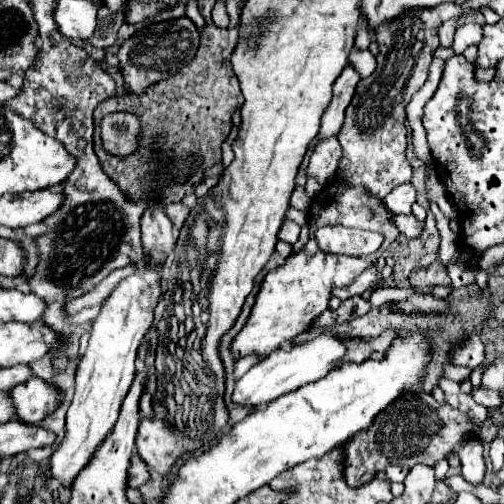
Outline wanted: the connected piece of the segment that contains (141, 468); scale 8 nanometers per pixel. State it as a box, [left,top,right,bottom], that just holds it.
[129,454,149,488]

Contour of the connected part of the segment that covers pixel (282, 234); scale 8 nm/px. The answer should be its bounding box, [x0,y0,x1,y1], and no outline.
[279,218,299,244]

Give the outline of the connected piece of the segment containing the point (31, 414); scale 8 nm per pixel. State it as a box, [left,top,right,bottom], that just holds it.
[11,378,61,424]

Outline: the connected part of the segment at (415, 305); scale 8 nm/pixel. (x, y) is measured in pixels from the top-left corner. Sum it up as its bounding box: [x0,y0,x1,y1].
[393,294,447,312]

